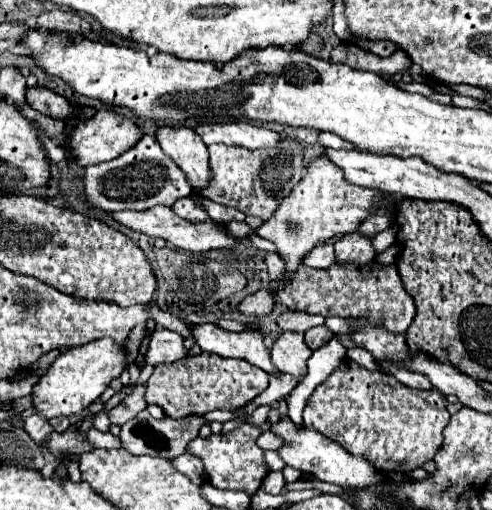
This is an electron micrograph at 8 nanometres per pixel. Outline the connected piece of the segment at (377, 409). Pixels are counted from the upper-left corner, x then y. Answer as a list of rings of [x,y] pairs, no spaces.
[[[344,358],[342,364],[322,382],[316,386],[308,404],[304,408],[304,426],[312,428],[330,440],[338,442],[350,454],[362,454],[372,462],[378,470],[388,472],[402,472],[408,474],[416,468],[422,468],[428,460],[434,460],[436,452],[442,446],[442,430],[448,424],[450,414],[442,402],[442,394],[432,390],[416,390],[400,384],[394,376],[386,376],[380,372],[370,372],[356,362]]]

